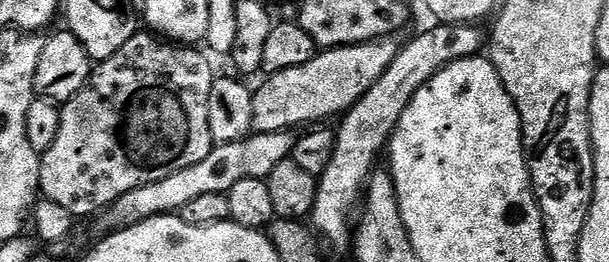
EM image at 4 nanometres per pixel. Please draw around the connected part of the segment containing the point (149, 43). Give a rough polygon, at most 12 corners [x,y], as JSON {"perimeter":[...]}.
{"perimeter":[[138,31],[63,102],[40,193],[91,218],[210,155],[212,65]]}

